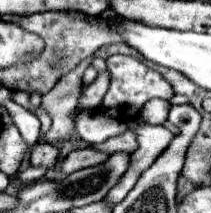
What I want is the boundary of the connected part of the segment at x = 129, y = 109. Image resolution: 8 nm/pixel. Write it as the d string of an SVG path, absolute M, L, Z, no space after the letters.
M114 55L106 61L108 65L108 71L112 75L112 81L110 81L110 89L100 105L100 111L108 117L114 117L114 119L121 120L124 117L126 119L136 118L142 105L154 97L160 97L160 99L170 99L174 95L170 83L158 73L158 71L152 71L148 69L146 65L142 65L138 59L134 57L126 57L126 55Z

